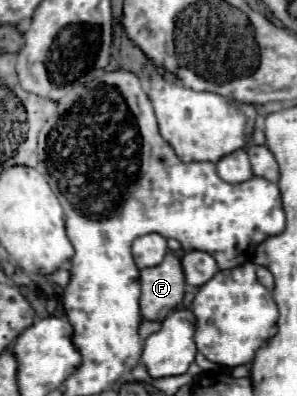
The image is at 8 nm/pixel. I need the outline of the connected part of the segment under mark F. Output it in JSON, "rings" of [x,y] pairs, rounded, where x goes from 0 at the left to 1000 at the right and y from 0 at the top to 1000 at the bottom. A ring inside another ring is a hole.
{"rings":[[[569,636],[535,672],[475,687],[475,793],[488,808],[549,808],[616,763],[623,692],[596,641]]]}

